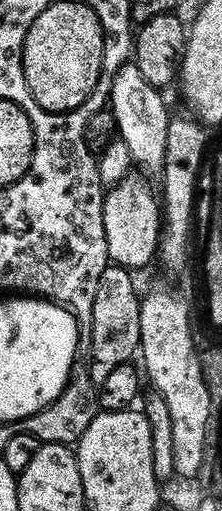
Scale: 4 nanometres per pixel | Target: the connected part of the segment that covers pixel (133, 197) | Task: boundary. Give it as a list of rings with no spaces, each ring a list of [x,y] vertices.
[[[129,173],[107,188],[102,209],[102,225],[106,229],[108,258],[117,267],[137,269],[155,260],[162,230],[162,205],[157,192],[140,173]]]

